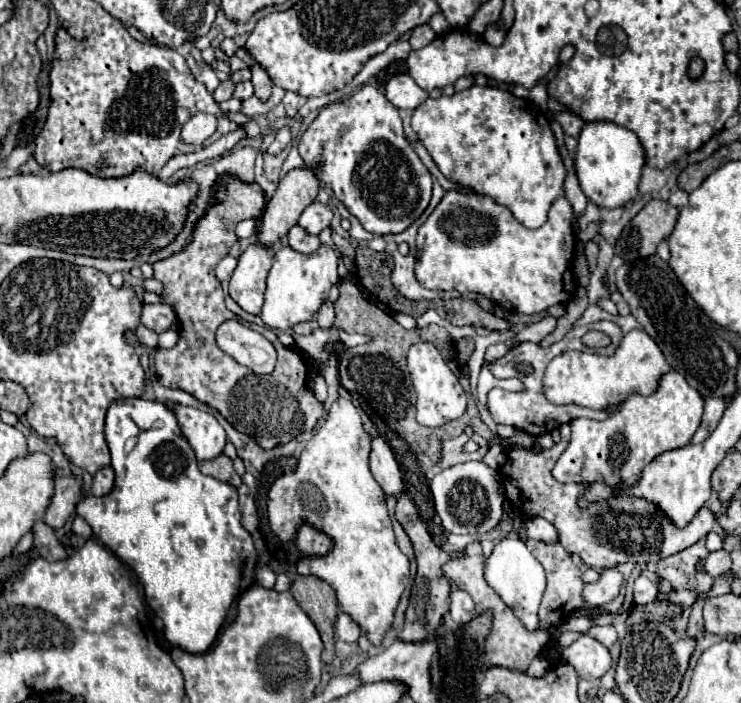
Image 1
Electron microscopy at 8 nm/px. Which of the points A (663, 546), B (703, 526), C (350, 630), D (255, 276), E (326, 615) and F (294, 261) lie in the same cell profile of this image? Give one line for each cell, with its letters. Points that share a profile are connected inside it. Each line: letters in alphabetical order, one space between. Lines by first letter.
A B
C
D
E
F

